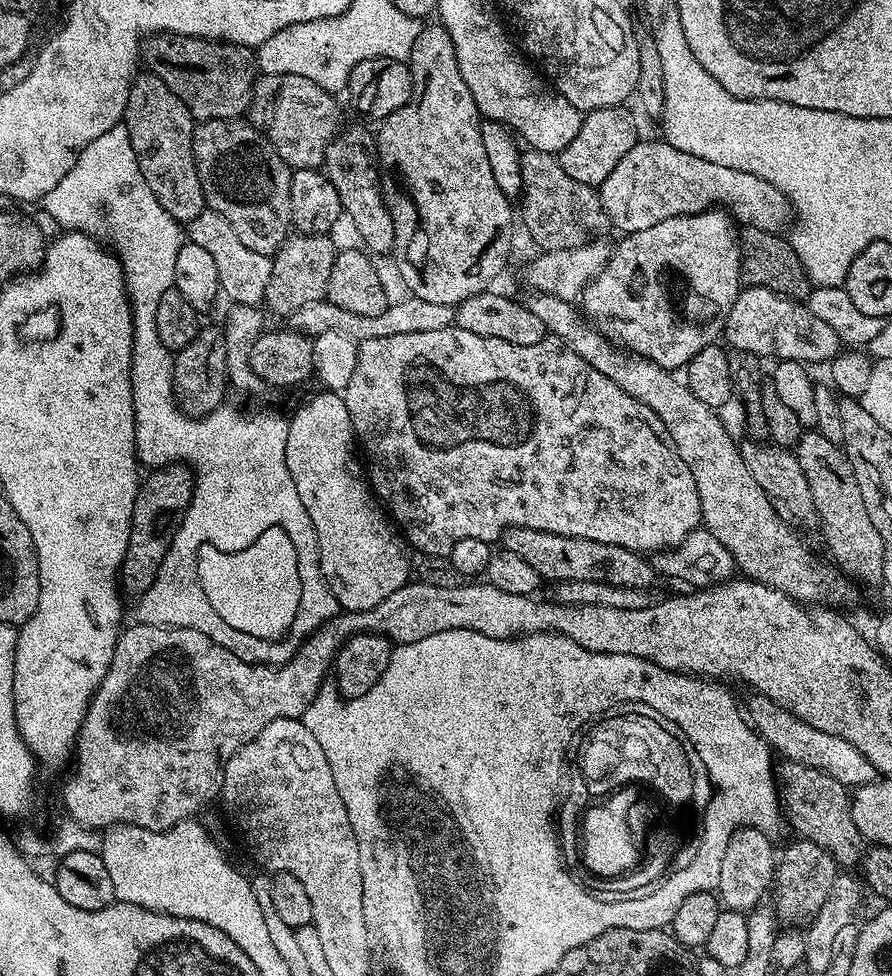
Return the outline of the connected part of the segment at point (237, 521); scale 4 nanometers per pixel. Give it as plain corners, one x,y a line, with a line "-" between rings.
123,123
115,124
110,130
106,130
106,134
102,134
102,138
94,138
94,142
90,142
90,146
86,146
82,150
82,154
78,154
78,162
74,162
74,166
70,166
70,174
66,174
66,178
62,178
62,182
58,182
58,186
54,186
54,190
50,190
50,194
42,197
38,204
39,207
44,207
45,214
54,223
61,224
61,229
69,232
85,232
86,235
103,242
120,257
120,265
124,271
124,284
128,287
128,299
132,301
132,321
134,322
134,338
132,339
132,401
134,402
134,418
136,419
136,456
140,458
148,456
150,461
156,461
153,463
156,468
165,468
167,464
177,463
180,457
178,456
179,452
180,455
185,456
185,458
182,458
189,465
195,466
194,464
197,464
200,467
200,474
198,470
198,475
194,480
192,499
188,501
186,509
182,514
180,529
177,529
172,536
172,545
164,558
162,566
158,570
155,582
135,601
135,619
142,624
198,630
210,637
216,644
227,644
234,652
239,652
240,656
244,656
244,659
269,660
270,658
272,660
280,660
281,657
288,656
292,644
288,644
288,648
272,648
272,644
268,644
268,648
264,648
264,644
260,644
260,640
252,640
252,636
240,636
240,632
232,632
232,628
228,628
228,624
224,624
224,619
216,616
216,612
212,612
212,608
208,608
208,603
204,600
204,592
200,592
200,584
196,584
196,544
200,544
200,540
204,540
204,536
208,536
208,532
220,532
220,528
252,528
252,524
284,524
284,528
288,528
288,532
292,532
292,536
296,536
296,548
300,548
300,560
304,560
304,600
322,600
324,602
324,600
334,599
334,594
324,580
324,575
320,569
318,538
316,537
314,526
310,522
310,514
306,514
306,506
302,506
302,498
298,498
298,490
294,487
294,478
290,478
290,470
286,470
288,420
280,416
247,416
246,413
239,412
236,408
228,408
229,406
216,408
205,416
188,416
185,412
180,411
176,403
176,387
172,381
172,361
174,354
169,348
162,346
162,338
158,338
158,318
156,317
156,311
158,310
158,302
162,302
162,294
166,294
166,290
173,288
176,283
176,279
174,278
174,262
178,262
178,250
182,243
182,224
181,221
170,218
170,214
166,214
166,210
162,210
158,198
154,198
154,190
150,190
150,186
138,166
138,158
134,154
134,146
130,142
130,134
124,129

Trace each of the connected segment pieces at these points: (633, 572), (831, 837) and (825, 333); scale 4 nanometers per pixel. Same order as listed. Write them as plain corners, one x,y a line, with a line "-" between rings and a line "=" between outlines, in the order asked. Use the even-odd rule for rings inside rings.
505,528
502,533
503,551
513,552
522,558
526,558
529,566
538,570
541,581
559,582
561,580
573,580
574,582
604,582
613,584
619,588
651,589
651,584
658,580
657,573
647,559
641,558
637,553
622,546
594,542
590,538
570,538
562,534
550,534
546,530
530,530
529,528
=
784,760
781,765
781,768
779,765
775,769
774,775
776,777
782,816
786,824
789,824
797,832
795,833
797,837
824,847
833,856
841,869
855,869
866,851
866,841
852,817
850,789
842,782
838,782
838,778
830,778
830,774
822,774
822,770
814,770
812,766
802,766
793,760
=
765,288
741,290
724,323
723,335
726,340
728,336
731,347
737,352
752,352
761,358
776,356
777,361
798,360
805,366
830,362
842,350
833,327
812,314
807,303
787,300

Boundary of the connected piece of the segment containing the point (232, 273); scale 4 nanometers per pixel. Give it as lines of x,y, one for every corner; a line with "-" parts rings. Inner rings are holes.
206,210
198,214
198,218
187,221
186,240
187,243
203,246
214,257
214,263
218,265
220,291
225,297
228,295
233,300
233,305
264,304
266,286
272,277
272,256
258,254
258,250
250,250
250,246
238,239
234,226
230,226
230,222
222,218
222,214

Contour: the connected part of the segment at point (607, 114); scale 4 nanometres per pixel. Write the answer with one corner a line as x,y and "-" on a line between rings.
627,107
603,108
587,113
578,126
578,134
574,134
574,142
558,153
558,162
570,178
577,182
598,186
610,178
610,170
630,154
630,150
638,142
636,136
636,120
627,112

